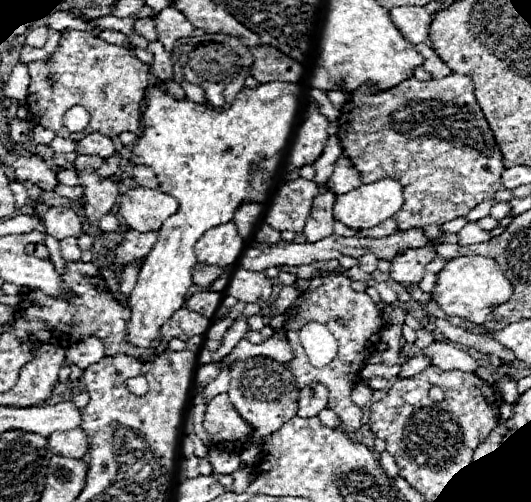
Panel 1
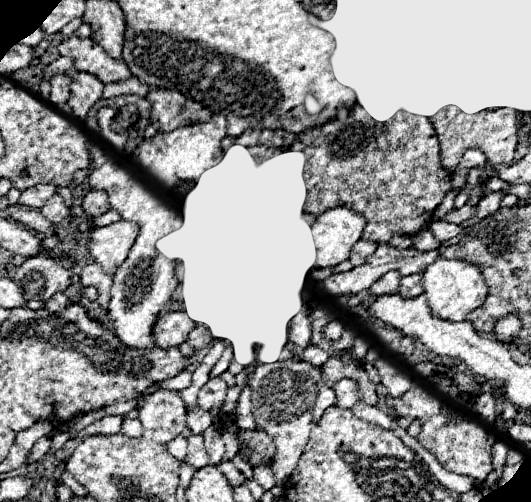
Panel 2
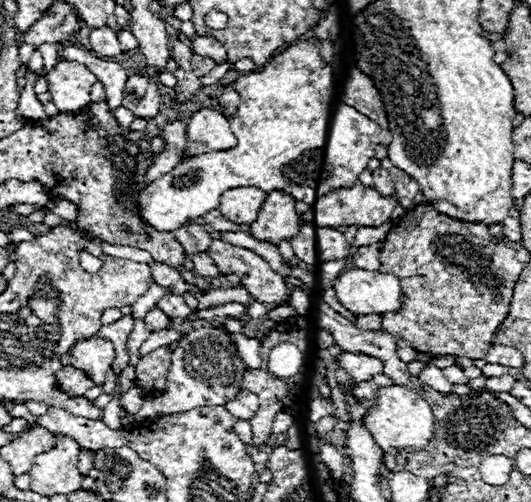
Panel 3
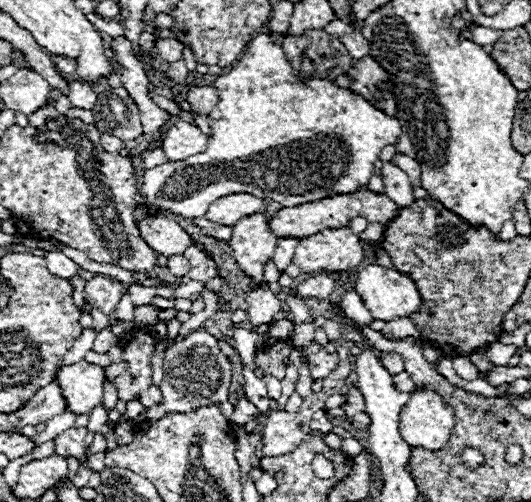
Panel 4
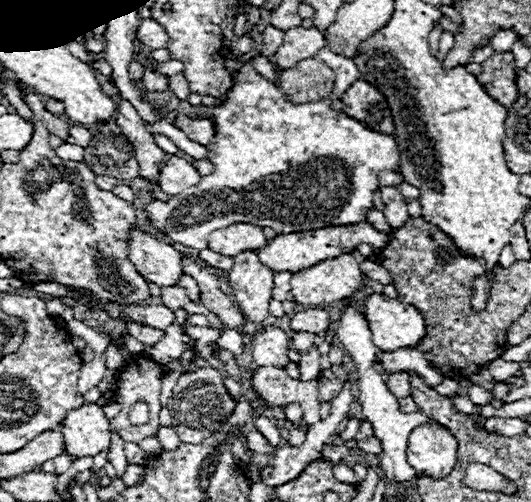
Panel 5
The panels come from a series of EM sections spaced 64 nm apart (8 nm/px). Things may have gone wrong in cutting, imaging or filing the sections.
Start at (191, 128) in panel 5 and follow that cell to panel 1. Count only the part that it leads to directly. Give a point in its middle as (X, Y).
(143, 174)

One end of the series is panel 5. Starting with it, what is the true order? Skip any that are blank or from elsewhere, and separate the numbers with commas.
5, 4, 2, 3, 1

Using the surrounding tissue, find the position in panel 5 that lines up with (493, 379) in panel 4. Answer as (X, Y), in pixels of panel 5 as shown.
(498, 398)

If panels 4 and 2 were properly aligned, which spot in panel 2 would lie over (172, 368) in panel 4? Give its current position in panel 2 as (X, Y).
(266, 413)

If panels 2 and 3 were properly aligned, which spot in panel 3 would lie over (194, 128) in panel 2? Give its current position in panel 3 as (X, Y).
(370, 120)

